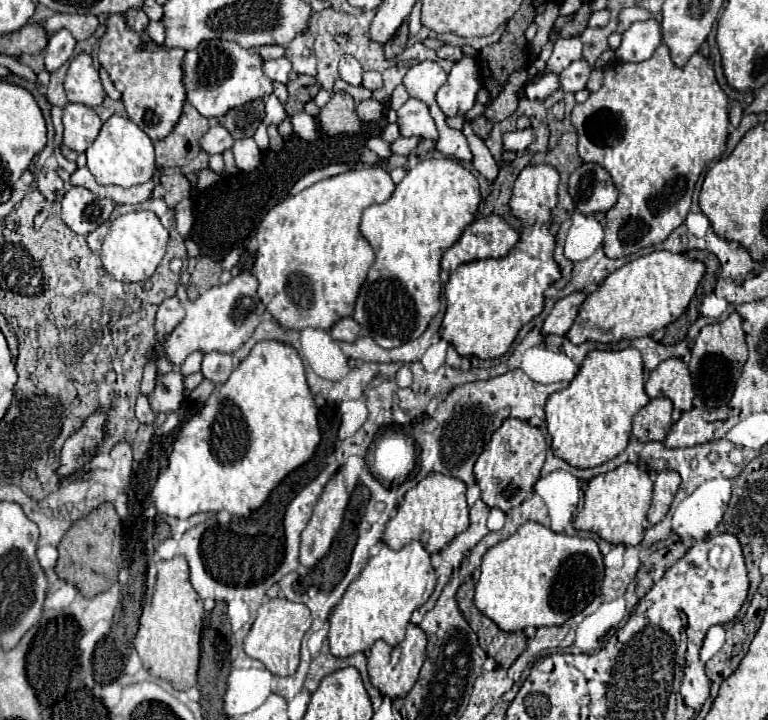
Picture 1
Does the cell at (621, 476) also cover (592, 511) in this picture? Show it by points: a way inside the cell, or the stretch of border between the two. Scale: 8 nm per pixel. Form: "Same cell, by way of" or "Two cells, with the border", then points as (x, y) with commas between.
Same cell, by way of (613, 495)

